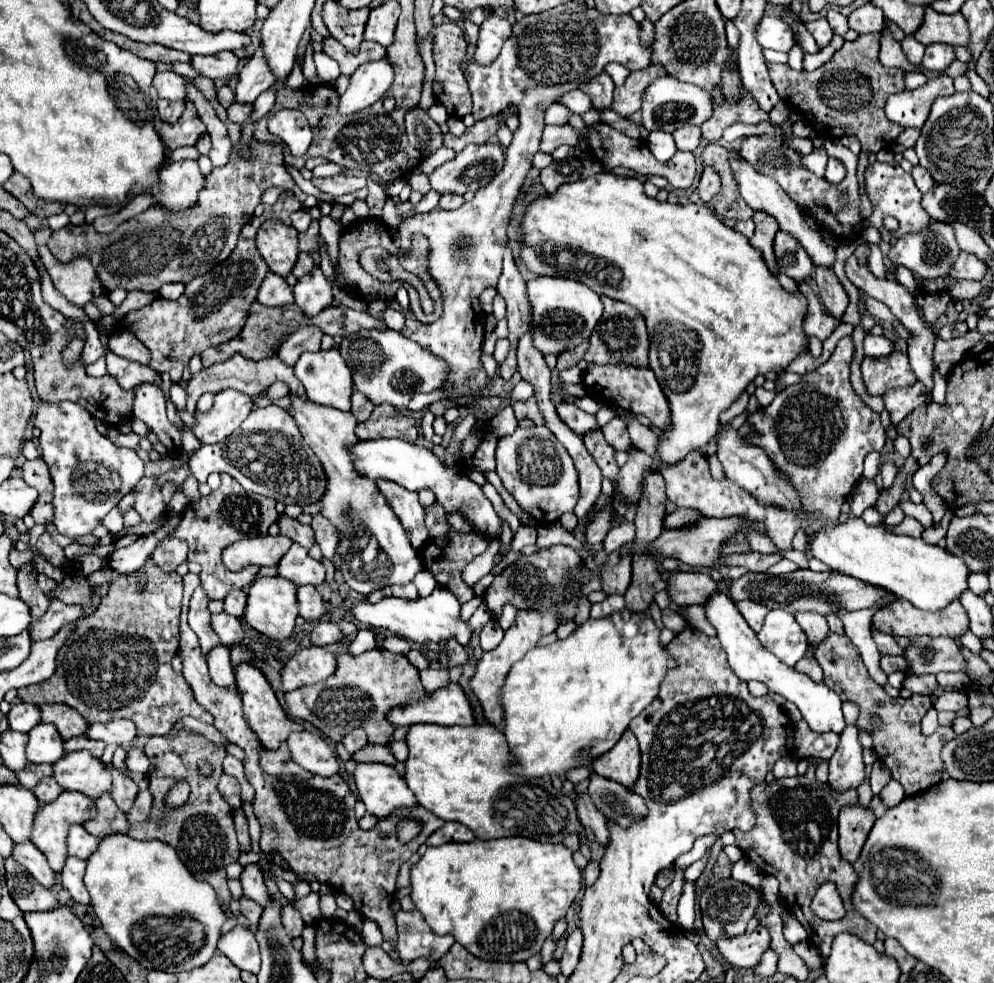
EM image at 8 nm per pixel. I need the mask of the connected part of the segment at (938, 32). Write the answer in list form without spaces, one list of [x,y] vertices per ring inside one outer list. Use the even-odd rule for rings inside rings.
[[[926,7],[924,23],[914,33],[914,37],[924,45],[946,43],[952,47],[958,47],[958,45],[968,47],[970,31],[968,31],[968,23],[962,17],[962,13],[942,15],[942,13],[936,13],[934,9]]]

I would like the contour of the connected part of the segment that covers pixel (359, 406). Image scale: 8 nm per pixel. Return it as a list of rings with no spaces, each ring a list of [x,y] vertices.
[[[354,391],[354,395],[352,395],[352,409],[350,409],[350,411],[352,411],[352,413],[356,415],[356,419],[362,423],[362,421],[366,421],[366,419],[372,415],[374,403],[368,401],[368,397],[364,397],[362,393]]]

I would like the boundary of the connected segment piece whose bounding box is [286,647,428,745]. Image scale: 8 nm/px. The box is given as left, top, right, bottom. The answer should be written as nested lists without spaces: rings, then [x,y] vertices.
[[[344,647],[338,655],[338,669],[334,675],[316,685],[286,693],[286,705],[292,717],[312,723],[336,743],[342,741],[346,733],[362,725],[368,735],[368,743],[388,745],[392,741],[394,725],[386,721],[386,713],[426,695],[418,669],[404,655],[394,655],[382,647],[374,647],[362,655],[350,655],[348,647]]]

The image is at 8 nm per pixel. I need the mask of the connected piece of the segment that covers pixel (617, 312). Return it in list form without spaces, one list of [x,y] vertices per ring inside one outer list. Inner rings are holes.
[[[602,297],[604,303],[604,315],[600,319],[600,323],[596,325],[594,333],[590,335],[590,347],[584,355],[584,359],[588,363],[626,363],[626,365],[634,365],[634,367],[648,367],[648,331],[646,331],[646,323],[642,313],[638,313],[638,309],[622,303],[622,301],[614,301],[610,297]]]

